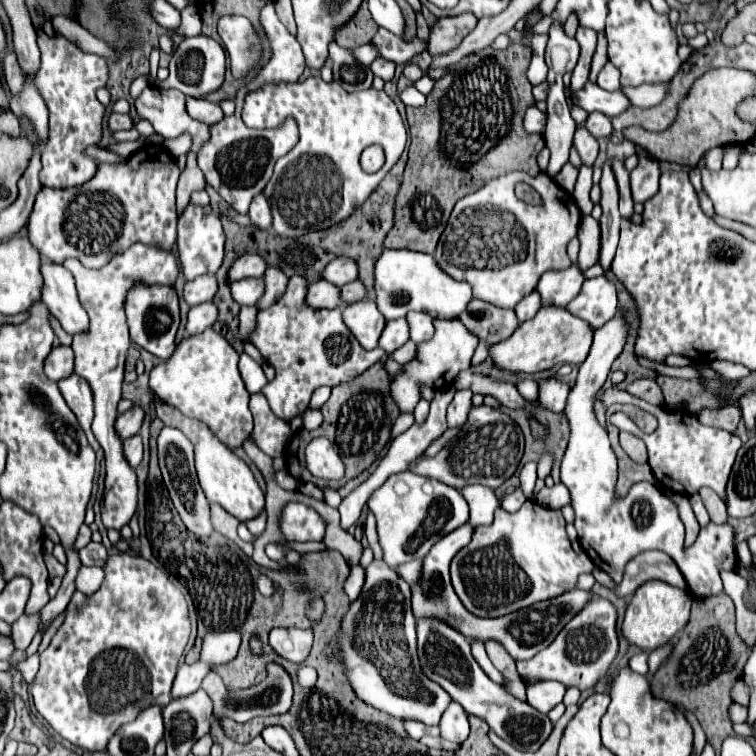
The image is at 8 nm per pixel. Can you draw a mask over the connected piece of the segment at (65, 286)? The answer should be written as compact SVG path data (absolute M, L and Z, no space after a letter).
M42 262L42 278L44 278L42 302L60 320L62 328L70 336L88 332L90 320L78 300L72 274L60 264Z

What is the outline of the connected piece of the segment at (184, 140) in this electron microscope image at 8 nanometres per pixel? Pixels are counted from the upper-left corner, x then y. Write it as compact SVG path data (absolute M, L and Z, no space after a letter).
M182 134L180 138L164 140L164 148L166 148L166 150L170 152L170 156L174 156L174 158L186 156L186 152L190 150L190 136L188 136L188 134Z

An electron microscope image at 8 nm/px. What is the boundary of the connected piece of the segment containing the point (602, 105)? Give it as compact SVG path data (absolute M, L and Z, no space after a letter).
M588 82L574 98L572 102L576 102L578 106L582 106L586 112L602 112L606 116L616 116L624 110L628 110L632 104L628 98L624 98L622 90L602 90L600 86Z

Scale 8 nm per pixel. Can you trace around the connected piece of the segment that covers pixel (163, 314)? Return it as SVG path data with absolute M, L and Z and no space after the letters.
M134 284L134 288L130 288L124 300L124 310L128 316L132 342L158 356L160 360L168 360L176 350L176 332L180 326L180 306L176 288L166 284Z

